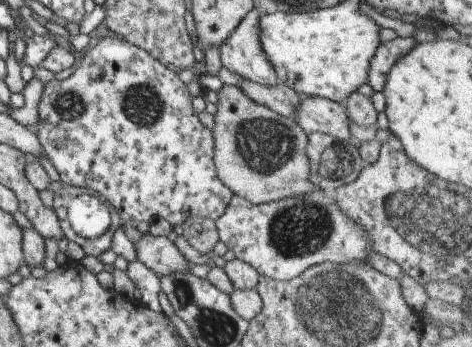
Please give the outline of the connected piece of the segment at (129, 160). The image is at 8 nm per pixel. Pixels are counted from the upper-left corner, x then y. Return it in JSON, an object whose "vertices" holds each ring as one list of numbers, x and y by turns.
{"vertices":[[100,37,96,44,94,43,90,47,90,50,84,51,82,54,78,67,66,79,62,81,52,80,43,86,42,95,40,95,37,104,38,119,36,119,36,127,33,130,38,137,38,143,42,147,44,156,60,176,59,183,71,187,80,187,81,191,87,191,100,197,116,211,120,223,129,223,130,221,149,223,163,219,173,228,175,225,180,226,189,218,218,219,222,215,222,211,228,206,228,201,233,194,216,177,214,165,212,165,211,130,203,127,198,121,197,113,192,109,192,101,190,101,186,84,176,77,177,71,162,66,140,47,116,37]]}

